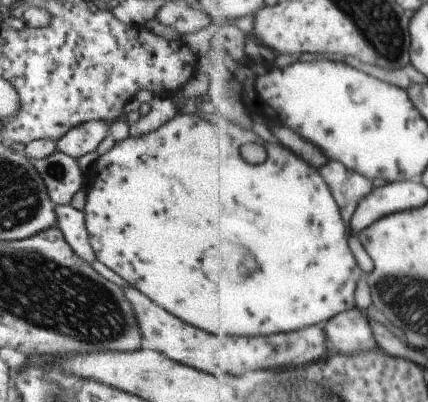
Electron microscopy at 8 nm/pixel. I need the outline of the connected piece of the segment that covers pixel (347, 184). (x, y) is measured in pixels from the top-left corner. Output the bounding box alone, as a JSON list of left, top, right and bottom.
[321,160,374,228]

